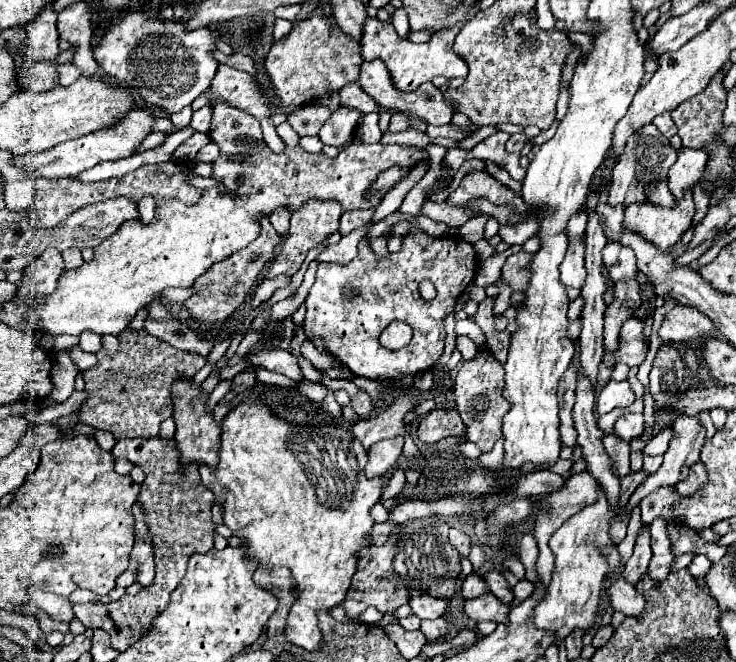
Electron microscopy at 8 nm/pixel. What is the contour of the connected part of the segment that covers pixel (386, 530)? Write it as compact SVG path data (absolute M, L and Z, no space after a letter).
M389 521L385 523L377 523L373 527L373 545L383 545L389 539L389 533L395 529L395 525L391 525Z

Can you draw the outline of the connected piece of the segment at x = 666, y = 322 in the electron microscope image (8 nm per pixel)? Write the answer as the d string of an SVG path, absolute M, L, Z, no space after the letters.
M675 305L665 315L661 327L657 329L657 335L663 341L671 341L671 343L683 343L713 333L715 333L715 325L711 319L707 319L707 315L699 313L693 307L681 307L681 305Z

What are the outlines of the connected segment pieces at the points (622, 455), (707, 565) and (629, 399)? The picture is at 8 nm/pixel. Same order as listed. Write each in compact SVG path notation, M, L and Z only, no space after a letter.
M607 433L607 435L603 435L603 445L605 445L605 449L607 449L619 477L629 475L631 473L631 469L629 469L631 447L629 447L629 443L623 443L623 439L617 439L617 435Z
M697 555L695 559L693 559L693 563L689 565L689 573L695 577L695 579L699 579L699 577L705 577L707 575L707 571L711 569L711 561L705 557L705 555Z
M609 381L601 391L599 391L599 397L597 397L597 413L603 415L603 413L609 413L613 411L615 407L629 407L631 403L635 401L635 393L631 391L631 385L627 381Z

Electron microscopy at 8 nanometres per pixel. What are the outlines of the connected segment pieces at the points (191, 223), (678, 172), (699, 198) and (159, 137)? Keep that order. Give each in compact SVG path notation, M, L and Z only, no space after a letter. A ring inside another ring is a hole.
M217 103L213 107L209 137L219 145L219 157L213 161L211 177L221 181L237 199L213 187L205 189L201 201L195 205L177 201L159 203L155 217L147 225L137 219L125 221L115 235L93 249L95 257L91 263L65 271L59 279L59 289L45 297L45 305L35 307L35 321L45 333L81 335L83 331L93 331L99 335L119 335L129 327L137 311L159 299L167 287L191 287L213 263L225 261L229 255L245 249L259 237L261 217L269 217L277 207L295 213L305 201L319 199L337 201L343 211L375 209L383 195L367 195L367 191L381 171L393 165L409 167L411 171L429 159L423 149L381 143L353 143L341 149L335 159L323 153L307 153L299 147L285 147L281 153L271 153L265 147L257 119L229 103ZM247 139L253 145L245 143ZM239 177L243 183L237 183Z
M679 149L677 161L669 169L669 189L671 193L681 199L683 191L693 187L697 179L703 175L707 165L707 155L703 149Z
M699 185L693 187L693 193L695 193L695 205L697 205L697 211L695 211L695 217L693 217L693 225L697 225L699 219L701 219L701 217L707 213L707 209L709 209L709 195L707 195L705 189L699 187Z
M164 132L151 133L137 148L136 153L144 152L148 149L160 145L168 135Z

